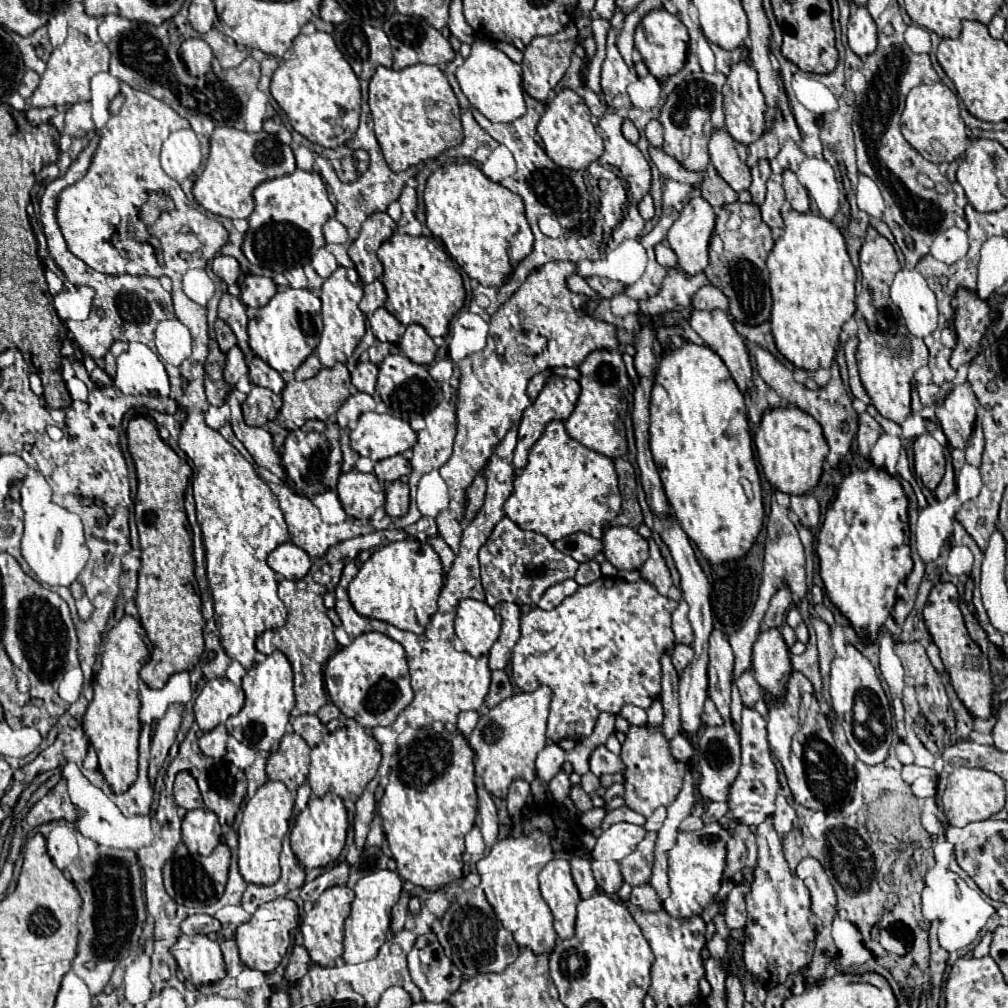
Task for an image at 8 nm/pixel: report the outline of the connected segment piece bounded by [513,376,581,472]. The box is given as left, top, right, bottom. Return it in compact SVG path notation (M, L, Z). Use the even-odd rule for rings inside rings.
M553 376L545 388L539 392L537 400L523 412L523 418L521 418L521 424L519 424L519 442L517 442L517 448L515 448L515 470L521 472L527 464L527 458L529 458L529 452L533 448L533 444L541 438L541 434L545 432L545 426L551 422L551 420L567 420L577 404L577 398L579 398L579 382L577 380L571 380L571 378L561 378L561 376Z

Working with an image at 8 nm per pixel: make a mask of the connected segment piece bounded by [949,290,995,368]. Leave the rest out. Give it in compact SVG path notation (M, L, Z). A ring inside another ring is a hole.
M959 290L955 300L955 334L957 346L951 354L951 368L959 368L961 364L971 362L977 352L981 350L981 338L995 318L995 312L989 308L987 302L979 300L975 294L967 290Z

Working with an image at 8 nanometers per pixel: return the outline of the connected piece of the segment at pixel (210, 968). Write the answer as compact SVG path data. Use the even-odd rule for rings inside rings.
M181 934L171 948L171 954L177 960L185 980L189 980L195 988L215 984L227 974L219 944L203 934Z

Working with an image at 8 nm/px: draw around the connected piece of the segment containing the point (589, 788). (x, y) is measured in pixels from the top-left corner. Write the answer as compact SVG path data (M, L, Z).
M587 772L587 774L581 776L581 786L583 786L583 790L587 794L591 794L591 792L595 792L599 788L599 778L593 772Z

